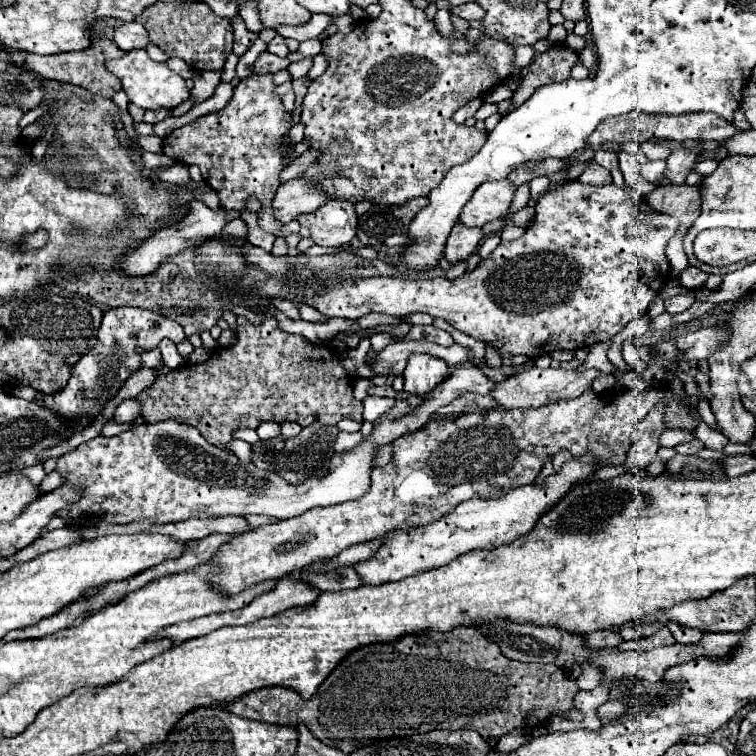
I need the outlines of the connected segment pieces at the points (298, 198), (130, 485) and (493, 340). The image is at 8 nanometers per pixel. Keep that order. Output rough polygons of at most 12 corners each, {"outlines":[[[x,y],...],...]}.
{"outlines":[[[296,177],[278,187],[278,221],[314,213],[332,197]],[[456,367],[426,403],[290,485],[178,421],[96,437],[56,469],[62,517],[296,517],[362,497],[376,447],[498,381]],[[566,181],[458,279],[342,281],[328,317],[416,311],[532,359],[612,339],[676,218]]]}

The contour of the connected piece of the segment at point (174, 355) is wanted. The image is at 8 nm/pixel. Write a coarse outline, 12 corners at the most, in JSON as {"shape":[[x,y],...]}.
{"shape":[[166,341],[166,367],[174,370],[184,365],[184,360],[172,341]]}

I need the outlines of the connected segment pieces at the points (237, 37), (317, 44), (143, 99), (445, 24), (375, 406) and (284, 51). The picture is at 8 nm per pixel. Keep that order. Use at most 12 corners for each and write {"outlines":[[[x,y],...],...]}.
{"outlines":[[[240,15],[232,19],[234,53],[240,57],[258,39]],[[318,39],[303,41],[298,51],[304,57],[314,57],[322,49]],[[146,49],[106,69],[130,103],[172,109],[190,97],[184,79]],[[438,10],[434,19],[438,32],[449,37],[453,31],[450,13]],[[370,396],[363,400],[364,421],[374,422],[392,407],[392,398]],[[282,35],[268,43],[268,51],[280,57],[288,55]]]}

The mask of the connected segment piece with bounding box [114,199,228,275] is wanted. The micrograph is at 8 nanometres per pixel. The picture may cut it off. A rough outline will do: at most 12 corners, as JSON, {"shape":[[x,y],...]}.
{"shape":[[198,199],[174,229],[162,229],[114,267],[154,273],[184,247],[218,237],[228,211]]}

